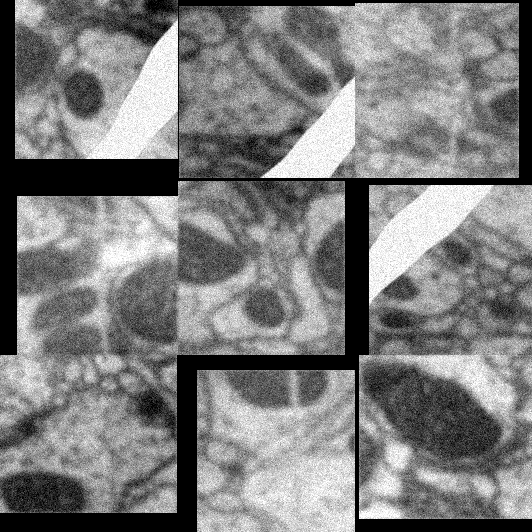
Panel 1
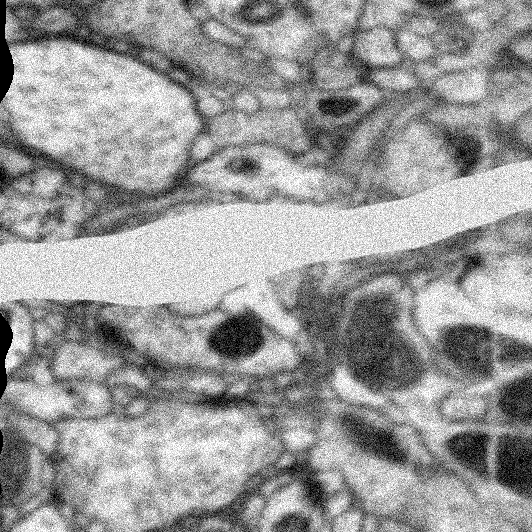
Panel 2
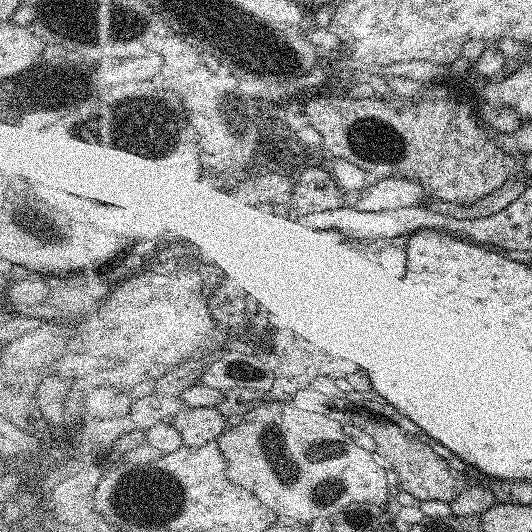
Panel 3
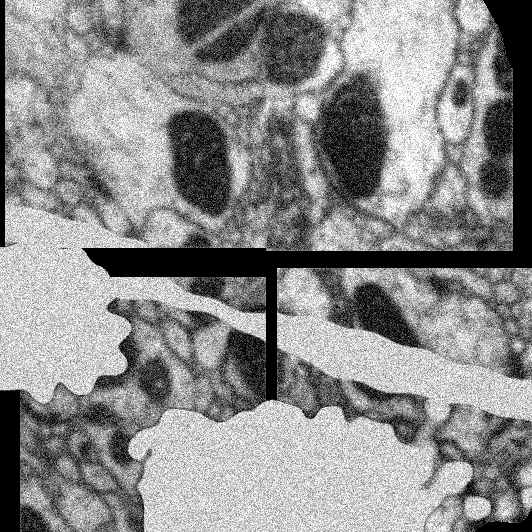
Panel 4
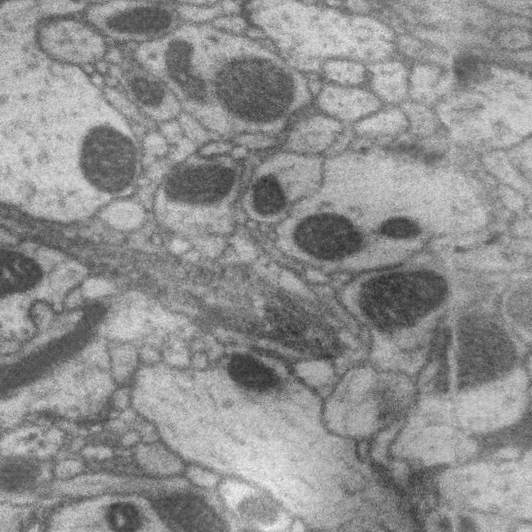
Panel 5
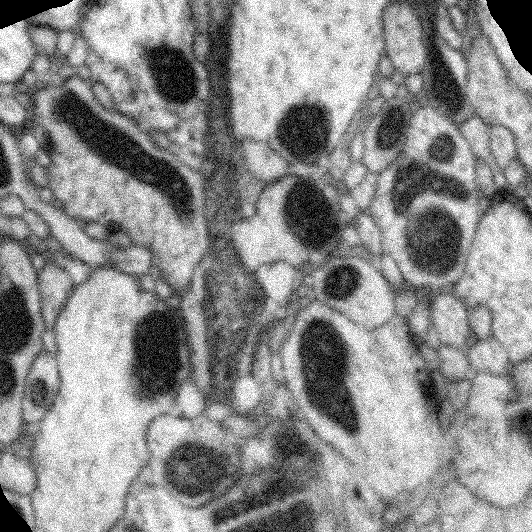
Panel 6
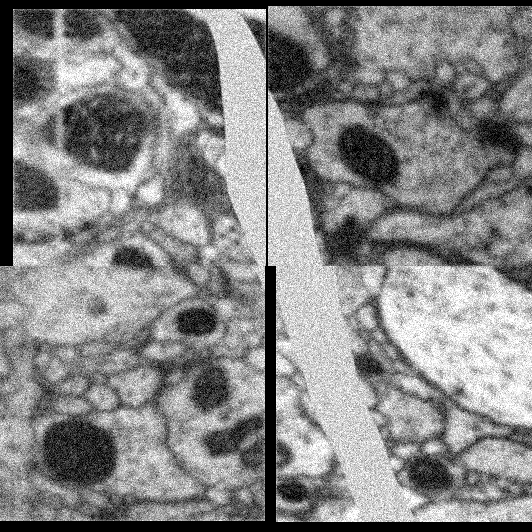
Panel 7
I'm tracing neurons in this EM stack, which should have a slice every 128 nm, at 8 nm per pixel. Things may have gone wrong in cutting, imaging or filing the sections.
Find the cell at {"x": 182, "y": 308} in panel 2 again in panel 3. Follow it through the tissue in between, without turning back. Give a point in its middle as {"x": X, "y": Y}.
{"x": 397, "y": 193}

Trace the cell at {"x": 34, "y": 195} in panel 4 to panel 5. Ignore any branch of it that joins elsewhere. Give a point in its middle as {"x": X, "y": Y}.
{"x": 386, "y": 79}

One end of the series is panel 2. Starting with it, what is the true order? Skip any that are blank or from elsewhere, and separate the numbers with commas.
2, 3, 7, 1, 4, 6, 5

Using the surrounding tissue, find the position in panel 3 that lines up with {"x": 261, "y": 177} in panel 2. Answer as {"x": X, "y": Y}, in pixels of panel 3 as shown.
{"x": 336, "y": 225}

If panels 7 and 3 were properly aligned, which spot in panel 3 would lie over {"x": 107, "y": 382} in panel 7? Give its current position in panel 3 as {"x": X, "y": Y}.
{"x": 173, "y": 423}

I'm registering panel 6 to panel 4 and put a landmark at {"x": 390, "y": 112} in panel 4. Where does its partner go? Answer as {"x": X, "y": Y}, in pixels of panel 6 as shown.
{"x": 109, "y": 389}

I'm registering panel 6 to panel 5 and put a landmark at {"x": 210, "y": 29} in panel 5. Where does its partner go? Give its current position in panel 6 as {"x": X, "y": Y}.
{"x": 468, "y": 168}

